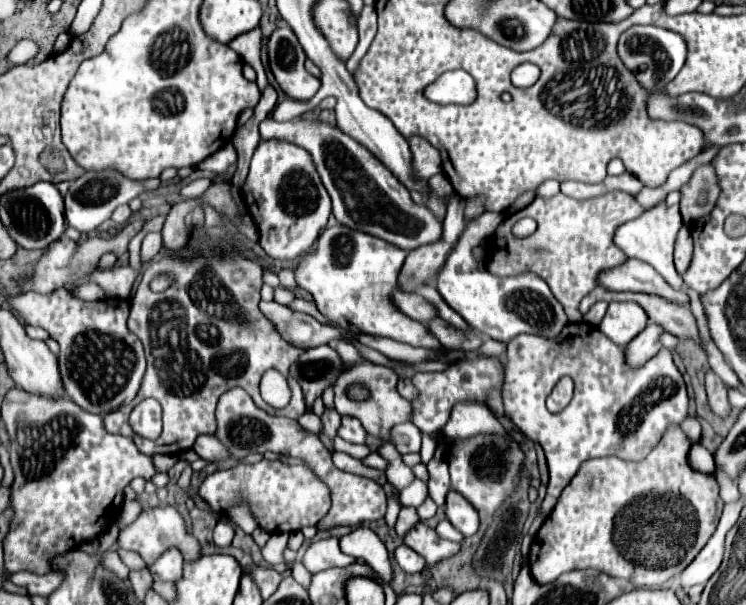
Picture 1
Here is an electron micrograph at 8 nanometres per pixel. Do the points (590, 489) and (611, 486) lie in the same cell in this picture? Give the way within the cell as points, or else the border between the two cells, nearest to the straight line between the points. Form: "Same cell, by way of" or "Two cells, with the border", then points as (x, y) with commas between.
Same cell, by way of (601, 487)

